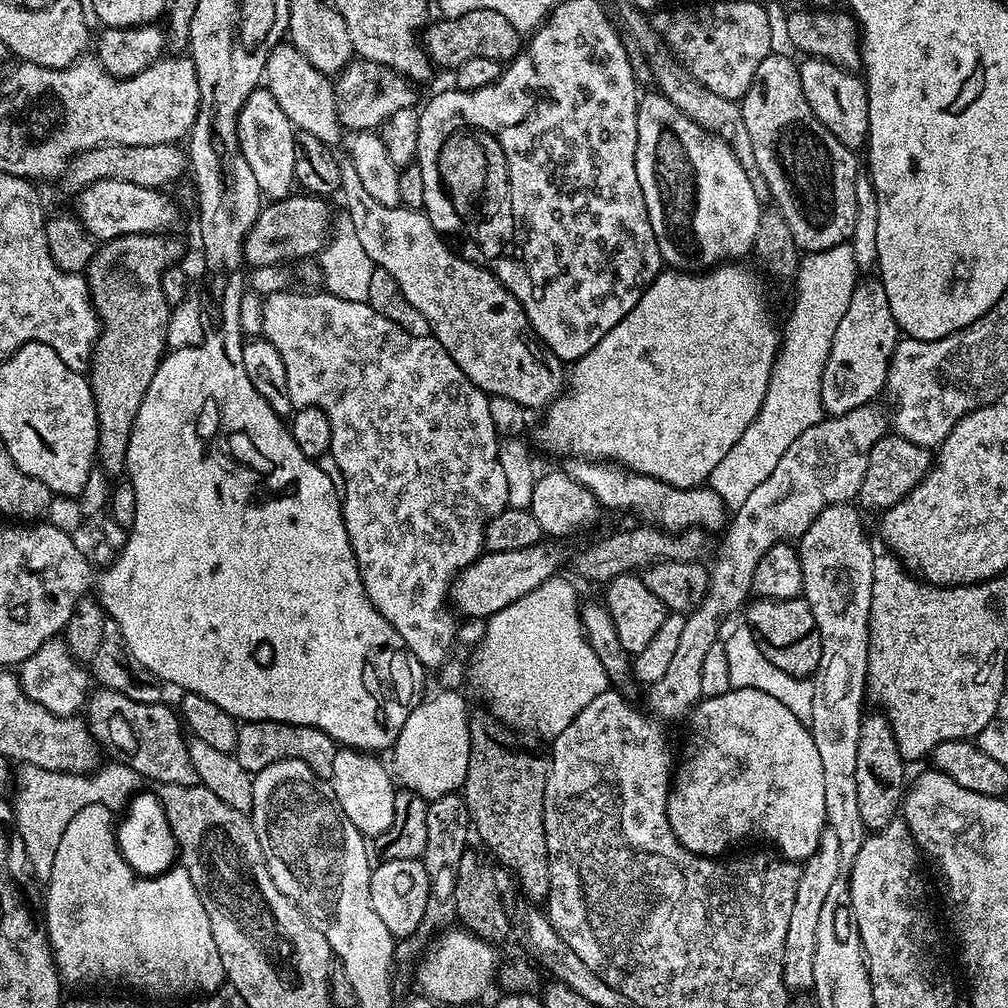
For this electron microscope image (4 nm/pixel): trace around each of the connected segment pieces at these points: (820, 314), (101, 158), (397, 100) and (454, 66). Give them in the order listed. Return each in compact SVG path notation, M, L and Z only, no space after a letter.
M851 243L830 246L830 250L818 250L799 257L799 264L794 275L796 282L796 301L792 304L792 313L788 316L788 325L782 328L782 341L779 343L776 359L772 362L772 377L766 390L766 398L762 402L762 410L758 410L756 420L746 428L746 434L730 446L730 454L714 466L708 475L706 484L722 498L724 505L730 510L742 506L751 493L774 471L774 466L782 459L782 454L806 430L824 419L826 413L822 406L822 370L826 370L826 358L830 358L830 346L834 342L834 330L838 330L838 322L842 322L842 314L850 306L850 294L854 294L858 269L854 262L854 250Z
M179 143L159 144L158 146L122 146L121 144L104 144L100 148L91 148L70 161L67 173L68 188L72 194L79 194L86 186L99 180L121 180L134 182L134 186L167 189L167 184L179 172L187 173L190 165L185 149Z
M351 59L338 76L338 103L340 105L341 129L348 130L348 128L352 128L351 131L353 133L379 129L390 117L398 114L398 110L417 107L416 88L417 85L413 81L408 80L402 74L398 74L392 68L387 68L378 62L370 62L369 60Z
M472 10L470 14L462 14L462 18L440 18L441 20L427 25L426 31L422 36L422 43L433 63L450 70L457 70L464 63L474 58L494 59L499 62L510 62L522 51L522 33L514 26L510 26L510 22L506 22L506 18L502 14L498 14L496 10Z

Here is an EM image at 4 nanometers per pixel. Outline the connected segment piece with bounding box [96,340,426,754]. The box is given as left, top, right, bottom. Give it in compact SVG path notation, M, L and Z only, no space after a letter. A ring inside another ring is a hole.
M212 340L212 344L201 342L193 348L177 348L161 360L160 369L142 398L128 443L126 476L134 486L134 498L138 498L138 514L116 561L99 573L101 576L96 580L96 588L100 591L99 604L107 619L120 628L134 659L165 685L173 684L184 692L210 698L214 706L222 706L222 710L226 710L226 714L233 716L237 722L269 720L310 726L322 730L337 745L345 748L383 753L383 748L388 750L393 747L406 718L425 701L426 670L418 658L414 658L402 634L398 634L398 630L382 618L366 594L360 567L346 534L342 496L337 484L322 474L317 461L308 459L302 450L298 450L298 442L294 442L289 425L273 410L270 402L254 390L254 382L242 374L246 374L246 370L242 370L242 366L236 368L236 356L224 340Z

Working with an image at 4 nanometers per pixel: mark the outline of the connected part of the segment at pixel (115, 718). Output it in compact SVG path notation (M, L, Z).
M97 687L86 701L88 729L96 737L97 744L103 746L107 751L109 748L116 755L113 757L127 762L131 768L138 770L138 774L144 777L145 781L152 782L152 780L156 780L157 785L177 784L178 786L190 786L197 783L198 779L194 770L194 762L190 762L190 750L188 749L186 732L182 727L181 717L173 709L172 713L166 705L167 703L164 702L159 704L134 702L130 698L126 698L126 694L118 694L109 688Z

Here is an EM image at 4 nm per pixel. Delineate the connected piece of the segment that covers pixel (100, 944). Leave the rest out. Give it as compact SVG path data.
M95 804L86 806L70 818L70 826L62 833L58 842L58 851L54 854L54 866L50 870L50 878L46 881L48 893L44 896L44 921L48 945L52 947L52 961L61 981L72 984L96 984L99 980L121 980L126 987L141 988L144 992L157 992L160 996L184 996L189 994L211 994L225 987L226 977L222 958L218 954L218 946L214 946L214 934L210 934L210 918L206 914L206 906L202 906L202 898L198 890L194 890L194 882L190 882L190 874L182 866L173 866L160 876L140 876L126 862L117 844L117 825L112 822L113 809Z

